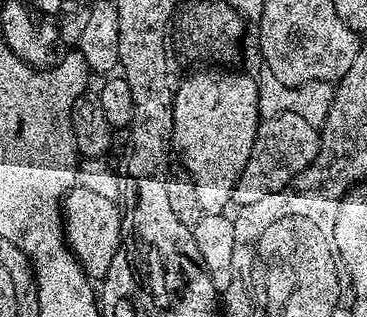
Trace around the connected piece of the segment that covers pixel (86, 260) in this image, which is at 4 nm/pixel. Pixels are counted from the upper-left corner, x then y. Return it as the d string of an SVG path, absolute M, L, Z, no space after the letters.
M79 186L65 195L63 205L63 223L65 226L65 241L69 244L72 256L85 271L85 275L94 282L105 279L107 270L111 270L111 258L121 245L123 235L123 212L119 209L118 201L103 198L92 190L83 190Z

